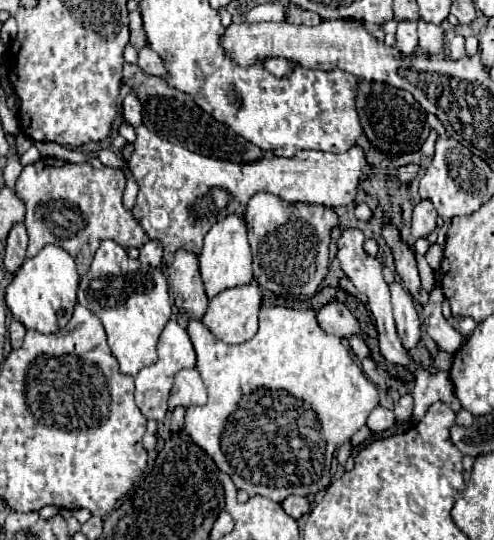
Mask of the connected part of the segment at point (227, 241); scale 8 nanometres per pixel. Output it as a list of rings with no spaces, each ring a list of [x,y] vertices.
[[[241,215],[225,217],[223,221],[211,227],[211,231],[205,235],[205,245],[199,255],[199,267],[201,267],[201,277],[203,277],[203,285],[209,299],[229,287],[247,285],[253,281],[251,247],[247,241],[247,225]]]

